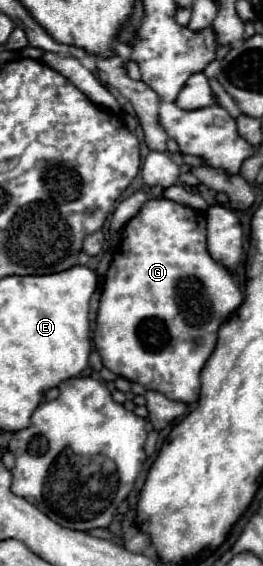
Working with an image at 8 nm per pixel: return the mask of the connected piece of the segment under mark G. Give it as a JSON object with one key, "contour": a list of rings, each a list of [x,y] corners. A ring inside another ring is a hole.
{"contour":[[[156,198],[156,200],[148,200],[140,214],[134,216],[128,224],[126,224],[126,238],[120,242],[118,250],[114,252],[110,270],[106,274],[106,282],[104,282],[104,290],[102,290],[102,298],[100,298],[100,308],[98,308],[98,316],[96,316],[96,330],[94,330],[94,344],[98,354],[102,356],[102,362],[108,370],[112,370],[118,376],[124,376],[130,382],[138,382],[142,384],[146,390],[156,390],[160,394],[164,394],[170,400],[178,400],[184,404],[192,404],[198,400],[200,394],[200,370],[206,364],[206,360],[210,358],[214,346],[216,346],[216,334],[218,328],[230,318],[230,314],[242,304],[242,292],[236,286],[232,274],[220,266],[218,262],[214,262],[206,250],[206,218],[202,212],[196,212],[192,208],[186,208],[182,204],[176,204],[172,200],[164,200],[164,198]]]}

